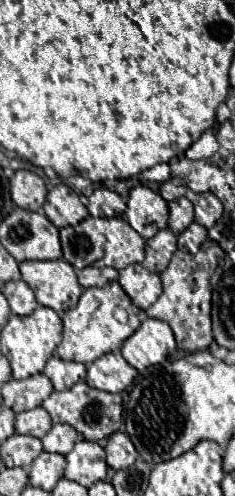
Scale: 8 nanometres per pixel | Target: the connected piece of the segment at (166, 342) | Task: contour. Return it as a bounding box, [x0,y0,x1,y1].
[122,318,176,370]

